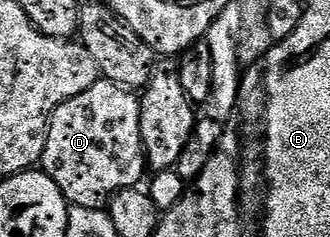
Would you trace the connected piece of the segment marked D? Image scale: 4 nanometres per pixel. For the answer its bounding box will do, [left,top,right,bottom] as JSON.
[41,78,147,210]

